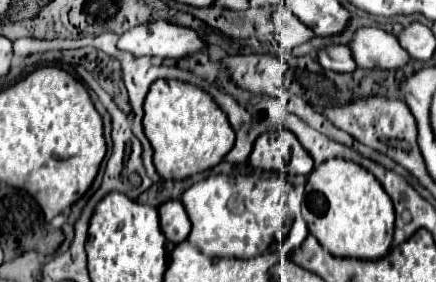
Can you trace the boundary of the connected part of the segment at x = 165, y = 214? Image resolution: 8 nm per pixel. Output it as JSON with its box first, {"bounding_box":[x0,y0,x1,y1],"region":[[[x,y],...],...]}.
{"bounding_box":[159,199,191,243],"region":[[[171,199],[163,203],[159,207],[159,219],[161,219],[161,231],[171,243],[181,243],[189,237],[191,221],[179,199]]]}

